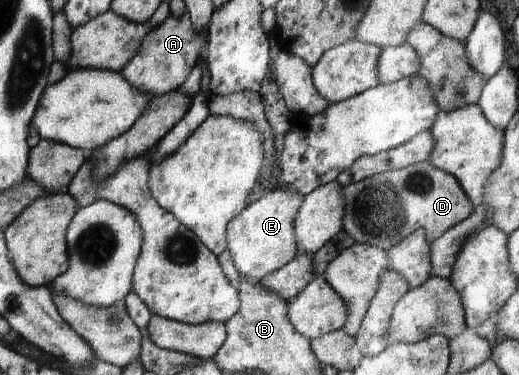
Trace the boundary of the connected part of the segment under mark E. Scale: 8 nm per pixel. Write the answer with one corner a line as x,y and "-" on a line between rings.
278,186
235,218
228,227
228,252
240,277
261,280
289,264
297,255
296,219
304,198
288,188

